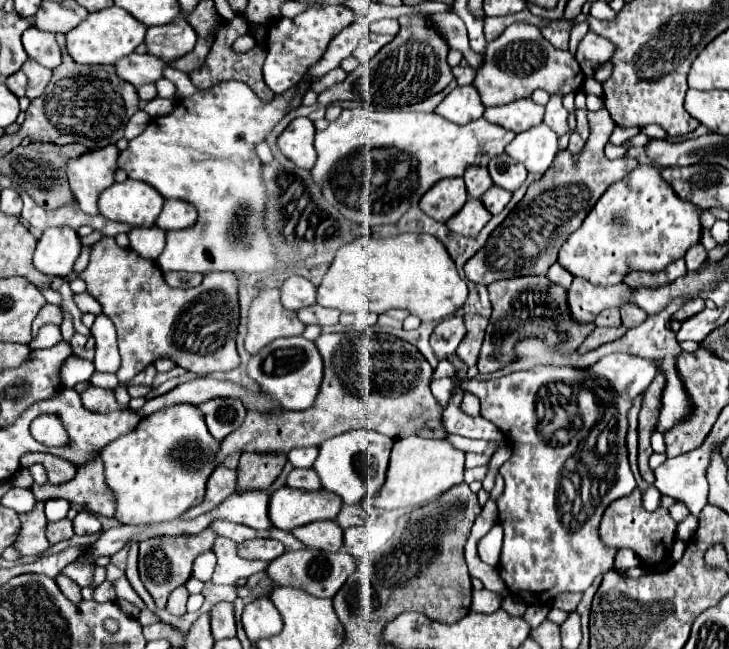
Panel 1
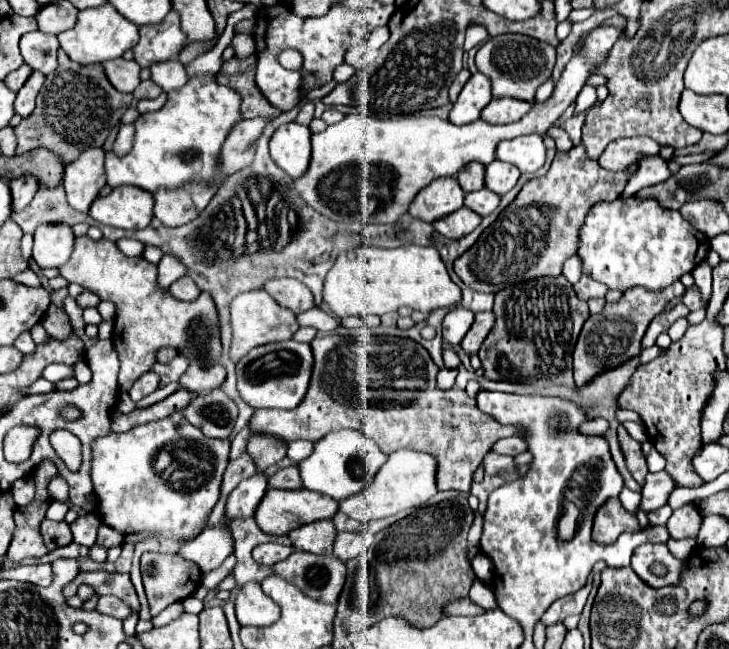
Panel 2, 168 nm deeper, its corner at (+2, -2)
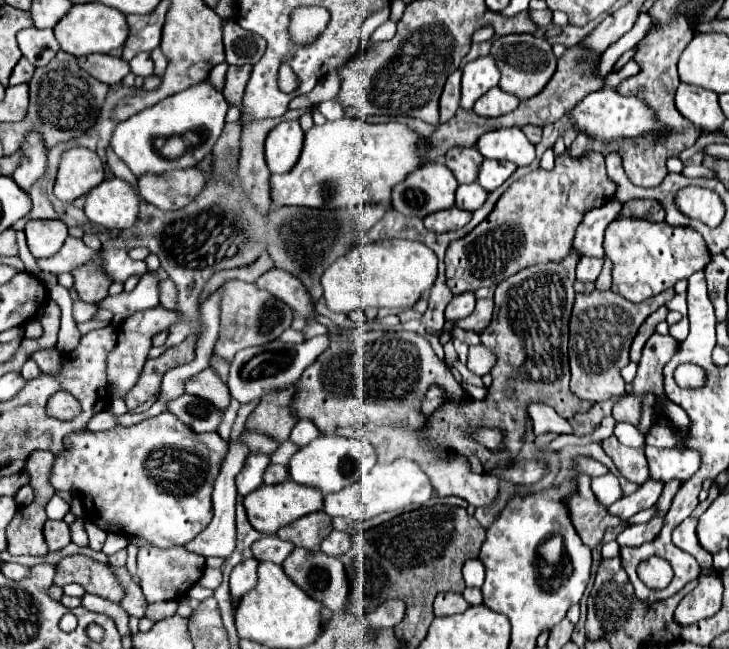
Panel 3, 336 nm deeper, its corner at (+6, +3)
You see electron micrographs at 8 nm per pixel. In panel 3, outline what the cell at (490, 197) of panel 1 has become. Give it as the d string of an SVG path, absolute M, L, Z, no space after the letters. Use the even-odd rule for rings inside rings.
M474 182L474 184L460 184L458 190L456 190L456 206L460 210L474 212L474 210L478 210L478 206L482 206L486 196L488 196L486 190L482 190L482 186L478 182Z

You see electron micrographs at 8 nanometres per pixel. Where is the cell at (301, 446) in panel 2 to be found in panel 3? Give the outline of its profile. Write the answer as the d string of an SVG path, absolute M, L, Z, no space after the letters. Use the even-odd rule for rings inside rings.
M302 418L302 420L298 420L296 426L292 428L290 440L292 440L294 444L298 444L298 446L306 446L308 442L312 442L312 440L318 438L318 436L320 436L320 432L318 432L318 428L314 426L314 422L308 420L308 418Z

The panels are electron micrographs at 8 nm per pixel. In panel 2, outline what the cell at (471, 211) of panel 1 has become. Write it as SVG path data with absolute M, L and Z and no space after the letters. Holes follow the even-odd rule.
M462 207L456 213L450 213L448 217L442 217L438 221L434 221L432 225L444 237L460 239L462 235L468 235L470 231L474 231L480 225L480 221L482 221L482 217L478 213L474 213L468 207Z

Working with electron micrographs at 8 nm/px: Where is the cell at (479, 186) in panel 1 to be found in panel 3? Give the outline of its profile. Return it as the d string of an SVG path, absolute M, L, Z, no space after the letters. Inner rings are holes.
M454 146L444 156L444 164L454 172L460 184L476 182L482 160L482 154L478 154L474 146Z

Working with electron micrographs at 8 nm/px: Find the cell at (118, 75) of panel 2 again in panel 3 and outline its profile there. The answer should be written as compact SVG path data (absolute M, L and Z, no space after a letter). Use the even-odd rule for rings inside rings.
M90 54L78 58L78 64L84 72L94 76L96 80L104 84L116 84L122 82L122 78L130 72L128 62L122 62L120 58L108 56L108 54Z

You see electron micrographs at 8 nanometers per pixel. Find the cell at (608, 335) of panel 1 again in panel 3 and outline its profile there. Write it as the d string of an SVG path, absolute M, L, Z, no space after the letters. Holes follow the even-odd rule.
M594 290L590 294L576 294L572 316L570 316L570 390L590 402L604 402L614 396L624 394L624 380L620 376L620 370L630 362L628 350L630 344L642 326L642 322L660 308L660 304L666 304L674 296L674 290L664 290L662 294L648 298L646 302L632 304L612 290L600 292Z

